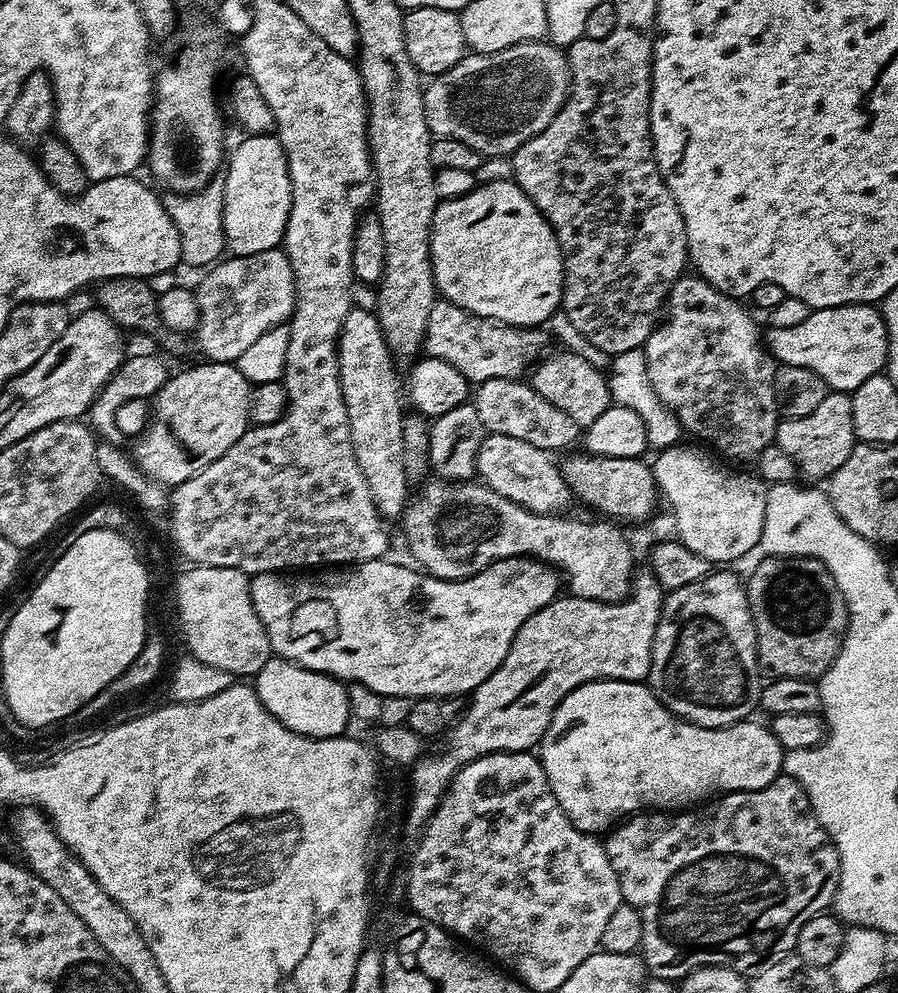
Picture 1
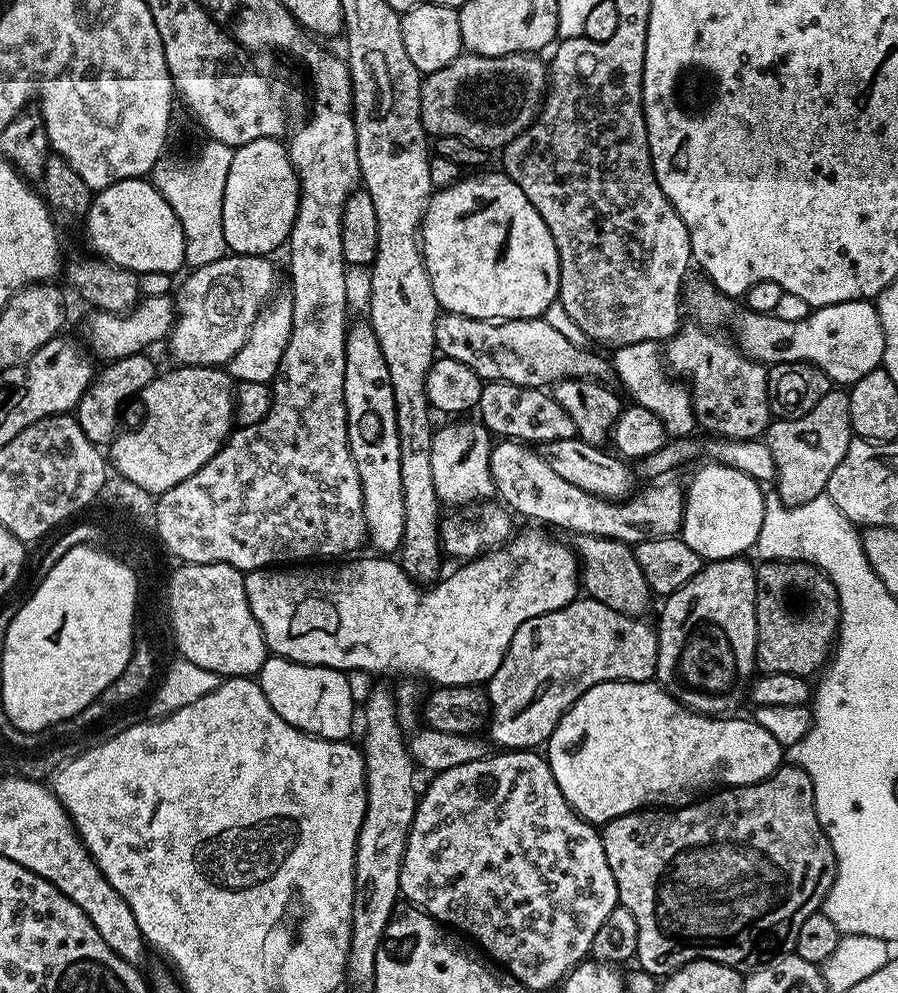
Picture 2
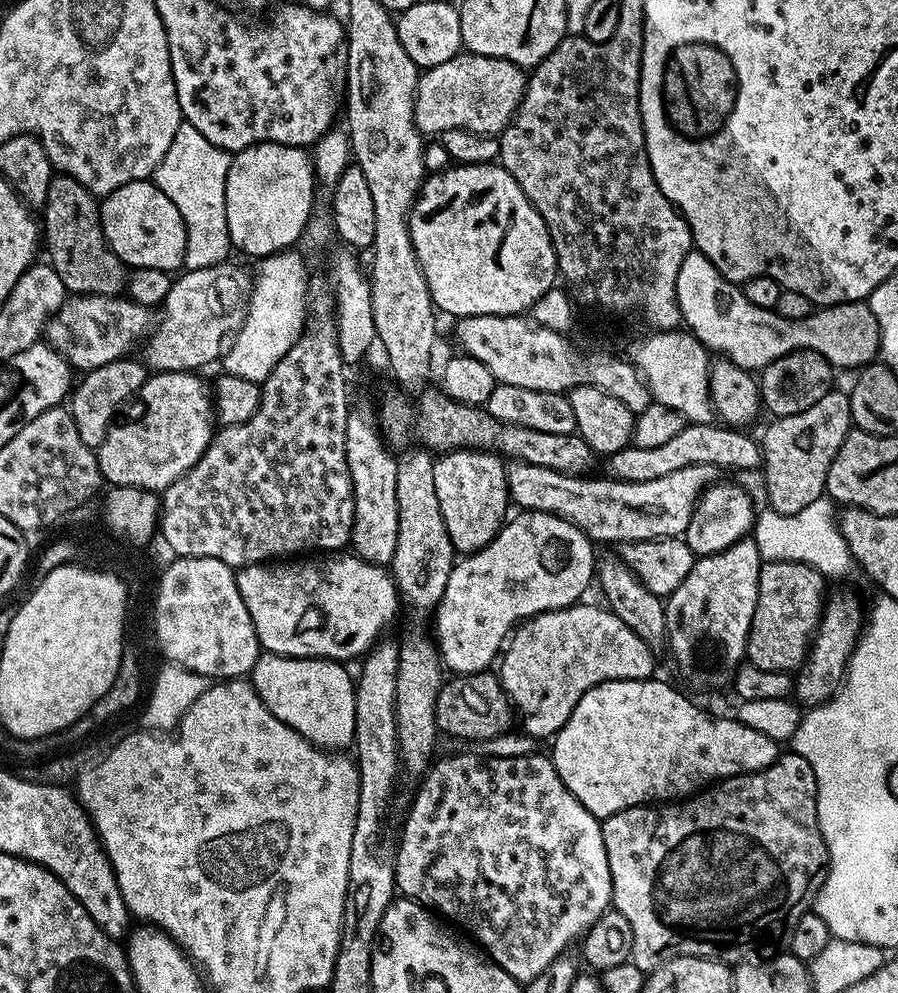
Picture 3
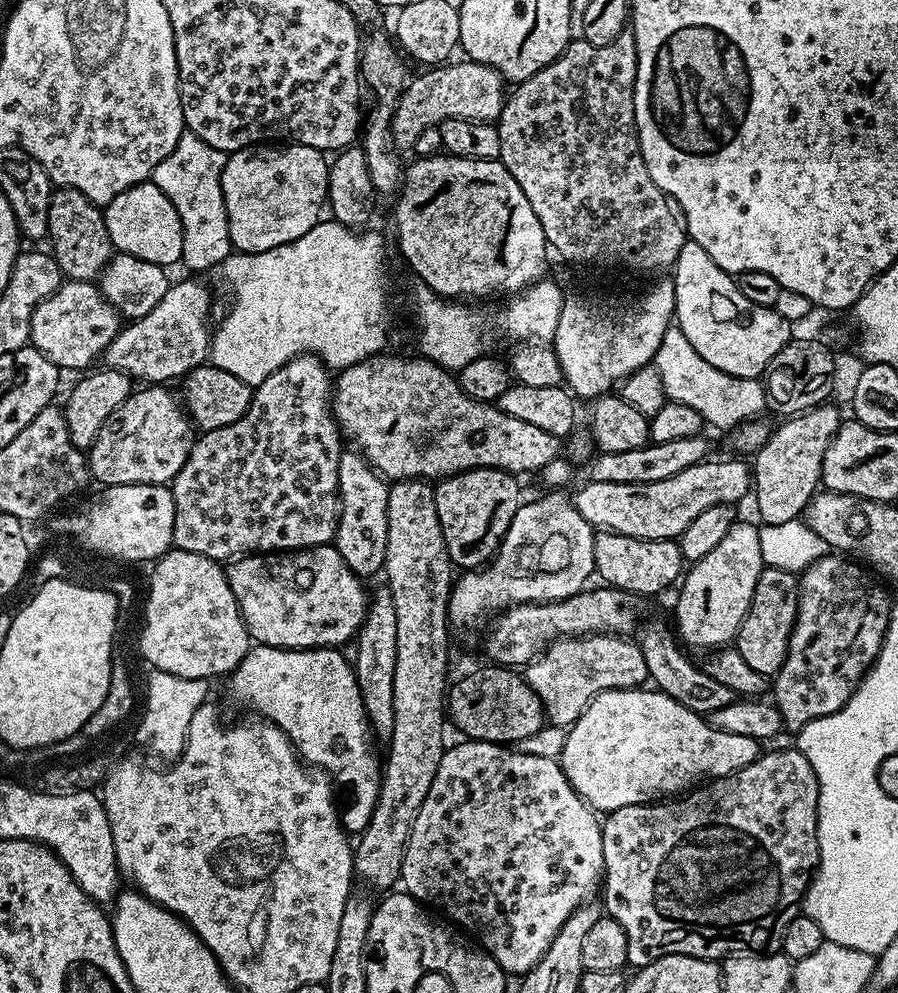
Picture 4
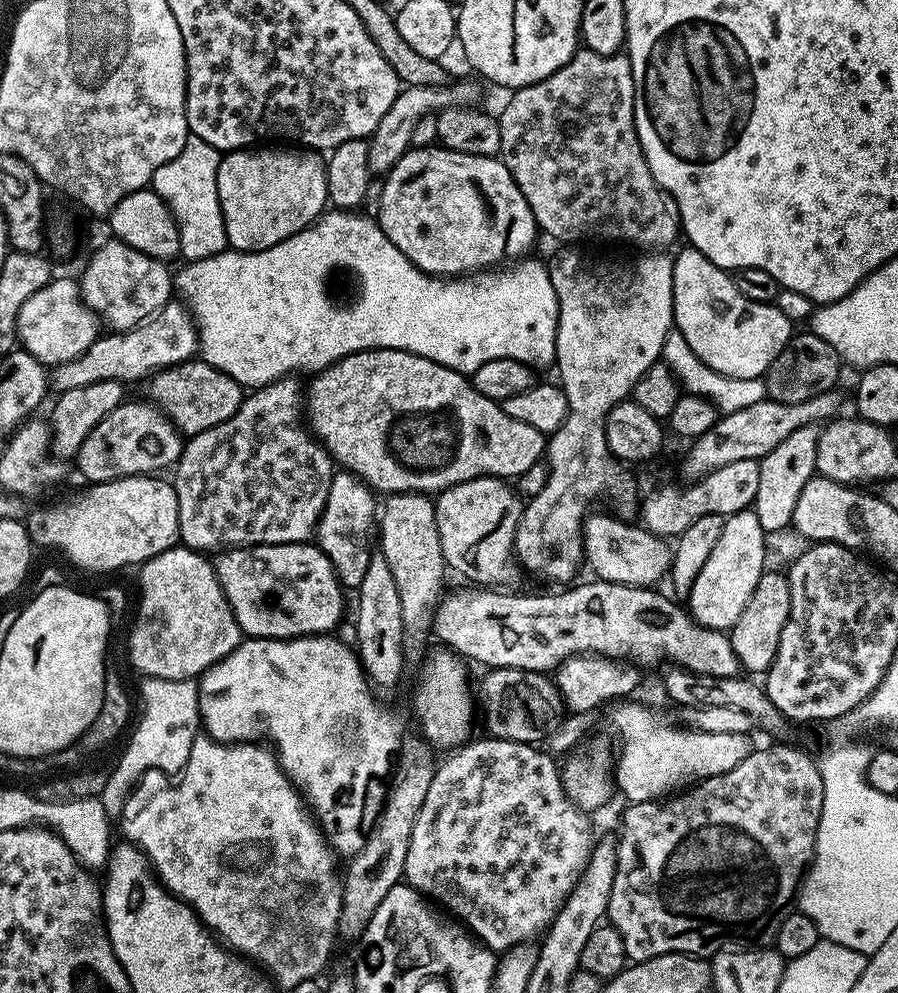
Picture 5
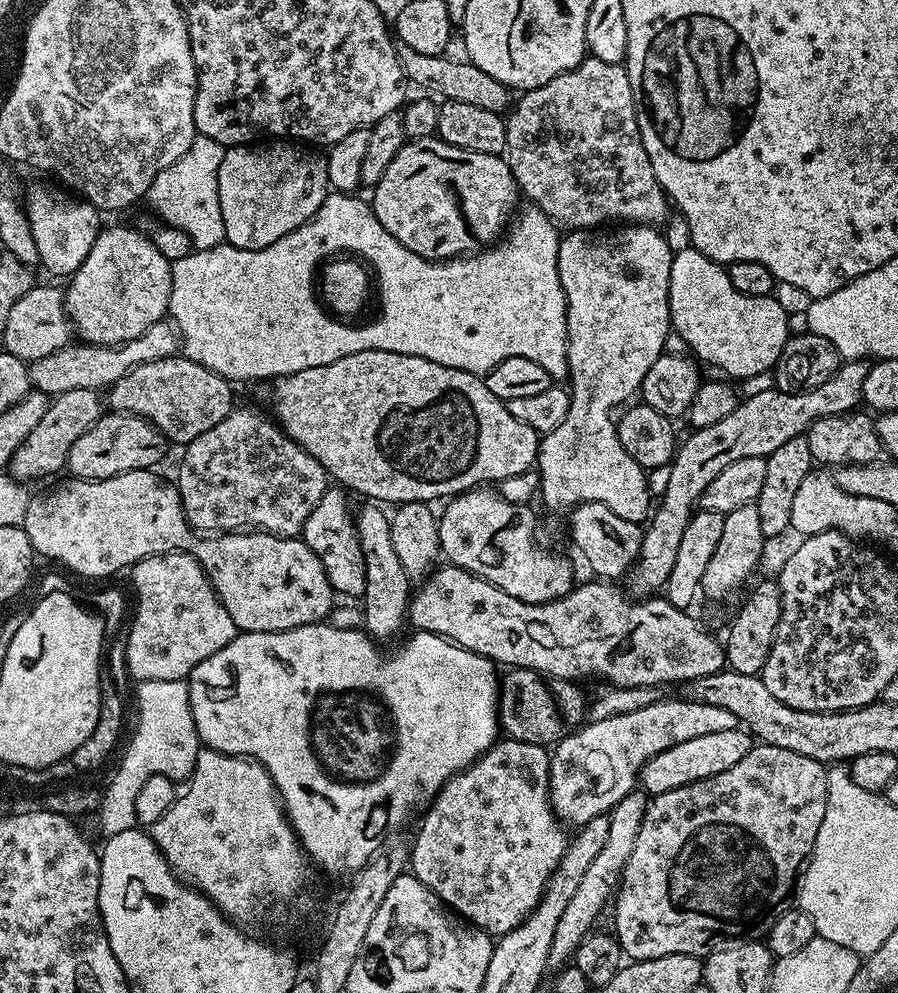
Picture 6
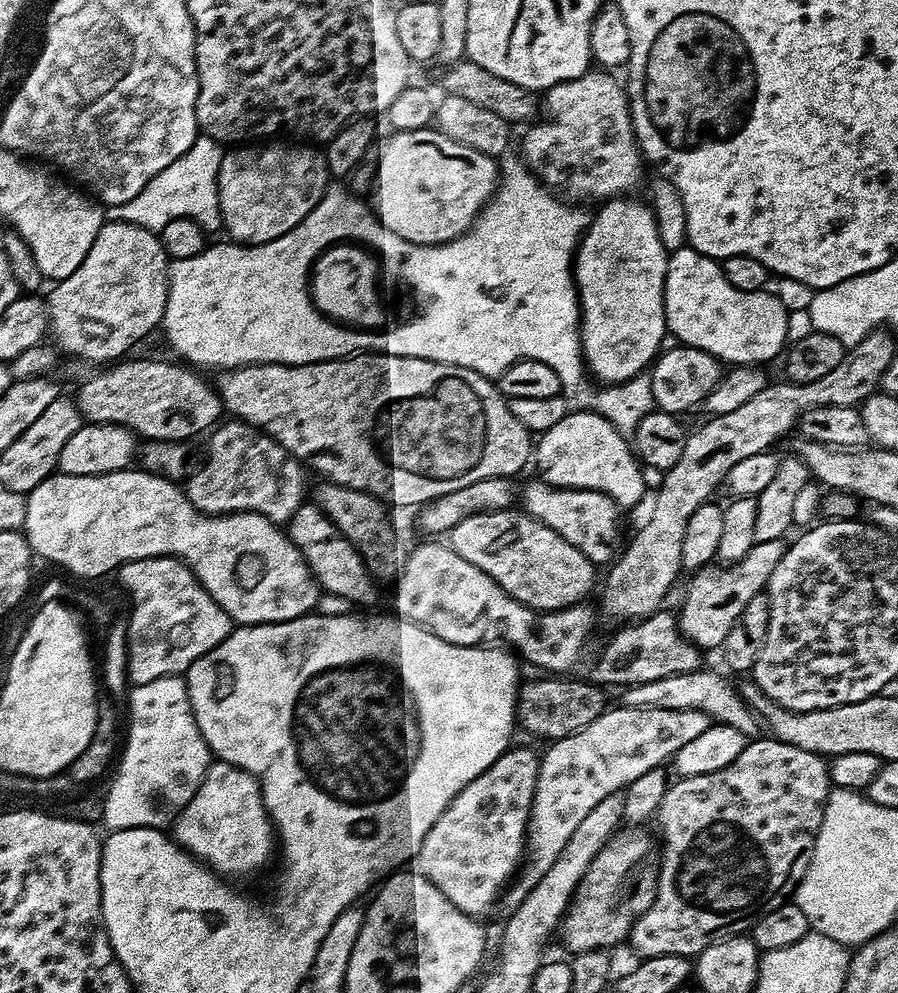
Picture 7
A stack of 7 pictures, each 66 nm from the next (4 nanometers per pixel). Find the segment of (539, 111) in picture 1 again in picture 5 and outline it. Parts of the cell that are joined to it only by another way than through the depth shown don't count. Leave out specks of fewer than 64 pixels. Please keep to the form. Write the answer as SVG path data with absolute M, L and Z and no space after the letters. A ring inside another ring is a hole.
M460 80L456 85L439 84L438 86L414 86L413 88L405 87L394 98L394 106L386 110L382 122L372 131L368 140L368 149L370 150L370 170L373 177L380 178L393 168L412 147L412 135L418 122L422 122L424 116L430 116L440 111L441 108L450 108L453 106L476 106L481 102L480 88L472 80Z

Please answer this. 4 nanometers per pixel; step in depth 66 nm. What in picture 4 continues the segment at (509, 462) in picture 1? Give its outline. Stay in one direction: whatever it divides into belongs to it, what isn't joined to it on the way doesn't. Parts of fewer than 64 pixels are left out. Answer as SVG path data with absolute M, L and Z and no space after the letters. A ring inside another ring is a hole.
M709 458L700 464L686 466L686 470L681 470L679 474L674 474L674 478L666 478L662 482L646 482L645 484L619 484L618 482L594 482L588 480L577 490L574 495L576 509L586 522L592 524L593 529L602 532L617 532L626 534L634 538L643 540L676 540L684 535L684 531L706 510L710 510L719 504L736 506L736 503L744 495L753 491L752 482L753 469L749 461L744 458L732 458L736 460L715 460Z

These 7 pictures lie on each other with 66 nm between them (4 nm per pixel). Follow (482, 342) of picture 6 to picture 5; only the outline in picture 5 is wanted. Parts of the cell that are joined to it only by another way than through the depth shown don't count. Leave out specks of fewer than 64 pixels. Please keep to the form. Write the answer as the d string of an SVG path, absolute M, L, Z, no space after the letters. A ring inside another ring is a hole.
M328 210L298 234L266 250L225 250L210 258L187 261L185 268L175 273L174 288L196 321L199 359L230 374L230 378L248 390L300 372L315 374L335 360L371 348L413 352L465 374L476 372L478 366L498 358L514 358L533 366L551 365L555 361L560 311L543 259L521 259L515 267L500 270L505 272L485 270L459 278L437 278L418 270L386 238L379 223L362 213ZM336 271L349 272L356 279L356 300L349 304L339 304L328 293L328 279Z

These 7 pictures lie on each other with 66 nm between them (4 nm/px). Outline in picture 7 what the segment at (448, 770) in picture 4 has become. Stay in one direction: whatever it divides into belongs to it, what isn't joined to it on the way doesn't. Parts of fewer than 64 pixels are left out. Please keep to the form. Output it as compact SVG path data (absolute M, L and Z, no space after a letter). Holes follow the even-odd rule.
M509 747L474 782L466 782L462 790L452 799L450 806L442 810L438 822L430 826L430 834L422 838L422 846L414 857L415 871L425 876L458 910L462 910L473 918L483 917L483 912L495 902L508 879L517 875L522 864L522 857L526 852L526 837L528 834L528 819L532 813L532 799L538 782L538 770L541 757L536 756L528 748Z

